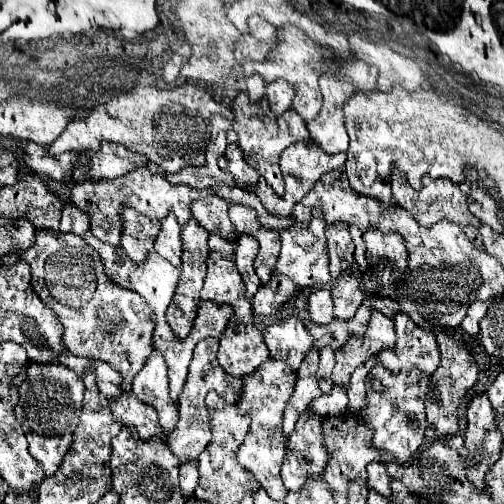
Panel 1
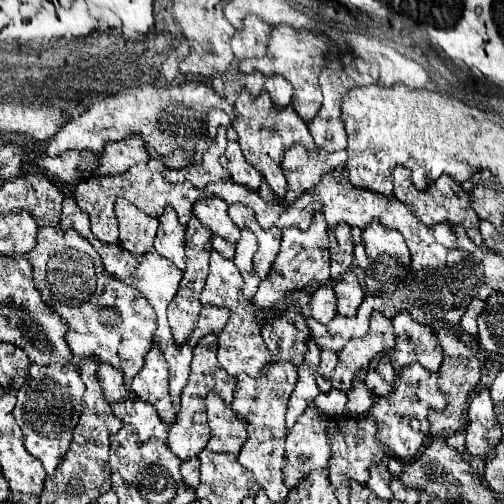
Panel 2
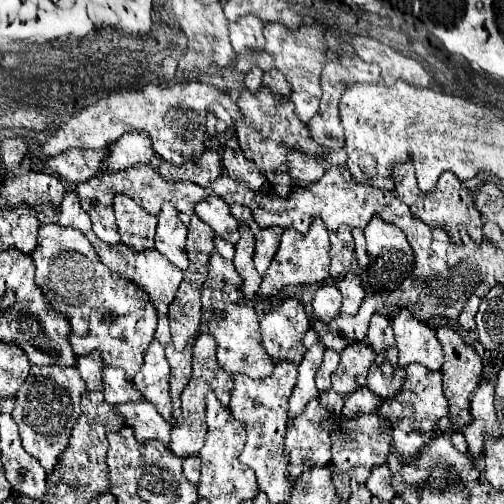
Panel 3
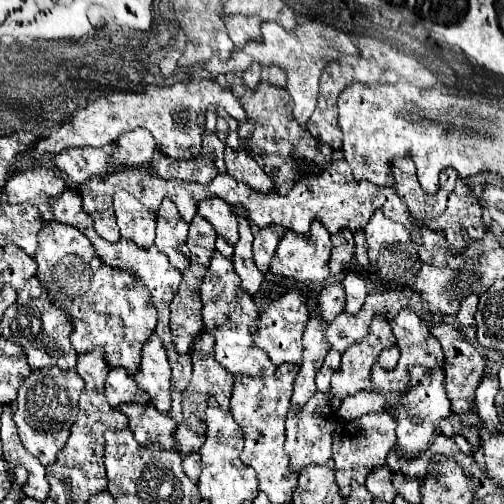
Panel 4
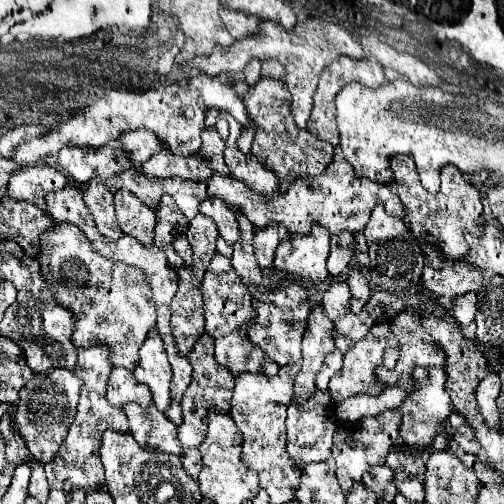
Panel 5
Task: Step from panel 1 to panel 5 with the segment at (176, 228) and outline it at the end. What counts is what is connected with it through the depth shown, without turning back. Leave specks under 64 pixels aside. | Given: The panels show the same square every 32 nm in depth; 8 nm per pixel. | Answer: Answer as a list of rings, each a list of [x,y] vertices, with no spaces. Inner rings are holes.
[[[164,194],[162,200],[160,200],[160,206],[155,209],[156,214],[156,236],[154,236],[154,244],[158,248],[162,248],[168,256],[168,262],[176,264],[176,266],[182,266],[182,258],[172,250],[170,242],[172,242],[172,232],[174,228],[180,228],[182,232],[188,230],[188,220],[184,220],[184,214],[178,210],[178,206],[174,204],[172,196]]]

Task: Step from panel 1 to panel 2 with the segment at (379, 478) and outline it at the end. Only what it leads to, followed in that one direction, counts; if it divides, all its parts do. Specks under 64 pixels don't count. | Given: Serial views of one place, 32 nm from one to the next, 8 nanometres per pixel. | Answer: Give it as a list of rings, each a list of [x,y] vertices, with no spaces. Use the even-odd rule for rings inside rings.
[[[374,464],[374,466],[370,468],[370,480],[366,482],[366,486],[368,486],[376,496],[380,496],[382,500],[392,500],[390,480],[392,480],[392,474],[388,472],[386,464]]]

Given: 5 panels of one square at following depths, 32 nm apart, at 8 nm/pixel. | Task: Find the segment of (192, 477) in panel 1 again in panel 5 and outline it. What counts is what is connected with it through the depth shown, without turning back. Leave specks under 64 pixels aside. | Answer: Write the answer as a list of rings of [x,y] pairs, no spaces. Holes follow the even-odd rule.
[[[198,448],[186,450],[184,456],[182,456],[182,464],[184,464],[184,470],[186,470],[192,478],[196,478],[196,476],[200,474],[200,452],[198,452]]]

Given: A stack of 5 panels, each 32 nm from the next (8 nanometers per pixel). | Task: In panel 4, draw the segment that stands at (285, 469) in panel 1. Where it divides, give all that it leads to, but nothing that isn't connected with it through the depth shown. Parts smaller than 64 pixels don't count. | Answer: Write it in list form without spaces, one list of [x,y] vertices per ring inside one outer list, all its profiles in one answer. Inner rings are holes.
[[[316,392],[312,400],[308,400],[302,408],[288,410],[286,418],[286,452],[292,462],[292,470],[300,472],[308,464],[324,464],[330,458],[332,434],[334,434],[334,410],[328,402],[328,394]]]

